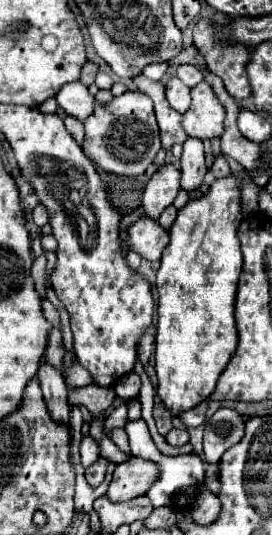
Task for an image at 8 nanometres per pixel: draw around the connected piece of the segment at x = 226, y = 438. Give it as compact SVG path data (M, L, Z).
M220 408L204 428L204 460L216 464L220 456L244 436L244 418L228 408Z

